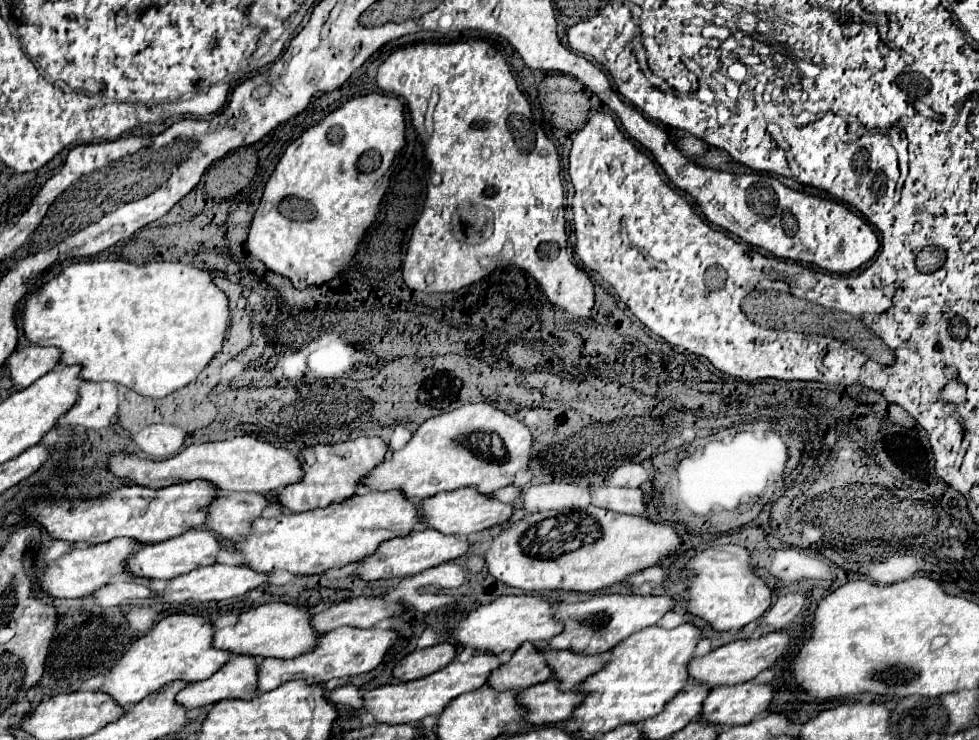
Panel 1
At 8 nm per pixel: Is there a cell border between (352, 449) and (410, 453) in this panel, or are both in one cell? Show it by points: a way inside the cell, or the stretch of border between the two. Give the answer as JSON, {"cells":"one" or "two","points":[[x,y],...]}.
{"cells":"two","points":[[363,490],[360,483],[362,477],[365,477],[366,473],[372,472],[373,468],[389,455],[389,452]]}

